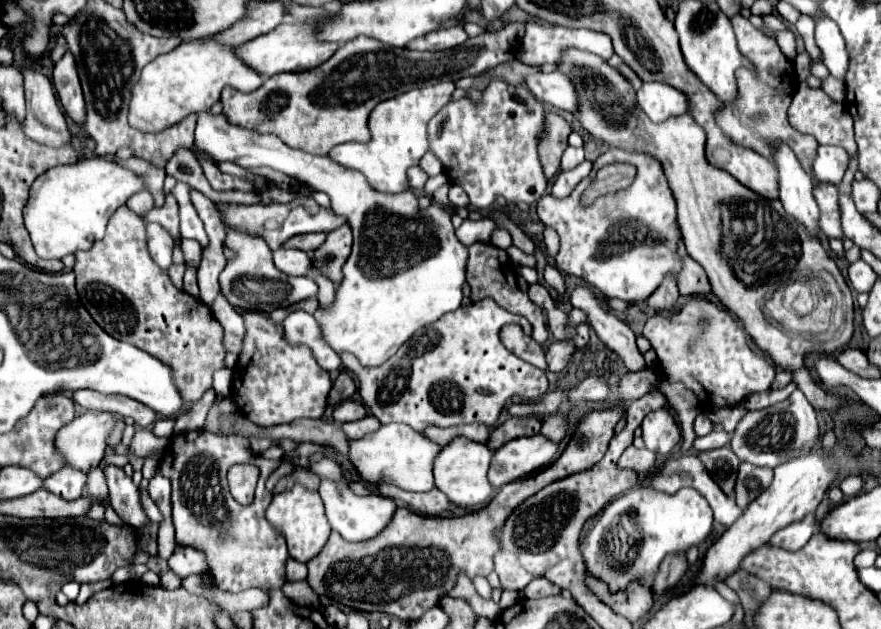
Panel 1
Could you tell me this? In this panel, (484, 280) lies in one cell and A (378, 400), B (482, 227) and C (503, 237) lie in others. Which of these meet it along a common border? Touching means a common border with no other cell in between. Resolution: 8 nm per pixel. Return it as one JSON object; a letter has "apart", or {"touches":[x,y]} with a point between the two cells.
{"A":{"touches":[507,311]},"B":{"touches":[480,242]},"C":{"touches":[498,247]}}

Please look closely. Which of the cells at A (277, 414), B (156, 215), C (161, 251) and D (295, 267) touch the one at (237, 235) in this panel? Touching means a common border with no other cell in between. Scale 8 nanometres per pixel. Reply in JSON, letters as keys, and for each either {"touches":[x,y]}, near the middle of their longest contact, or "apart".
{"A":{"touches":[256,311]},"B":"apart","C":"apart","D":{"touches":[281,270]}}

